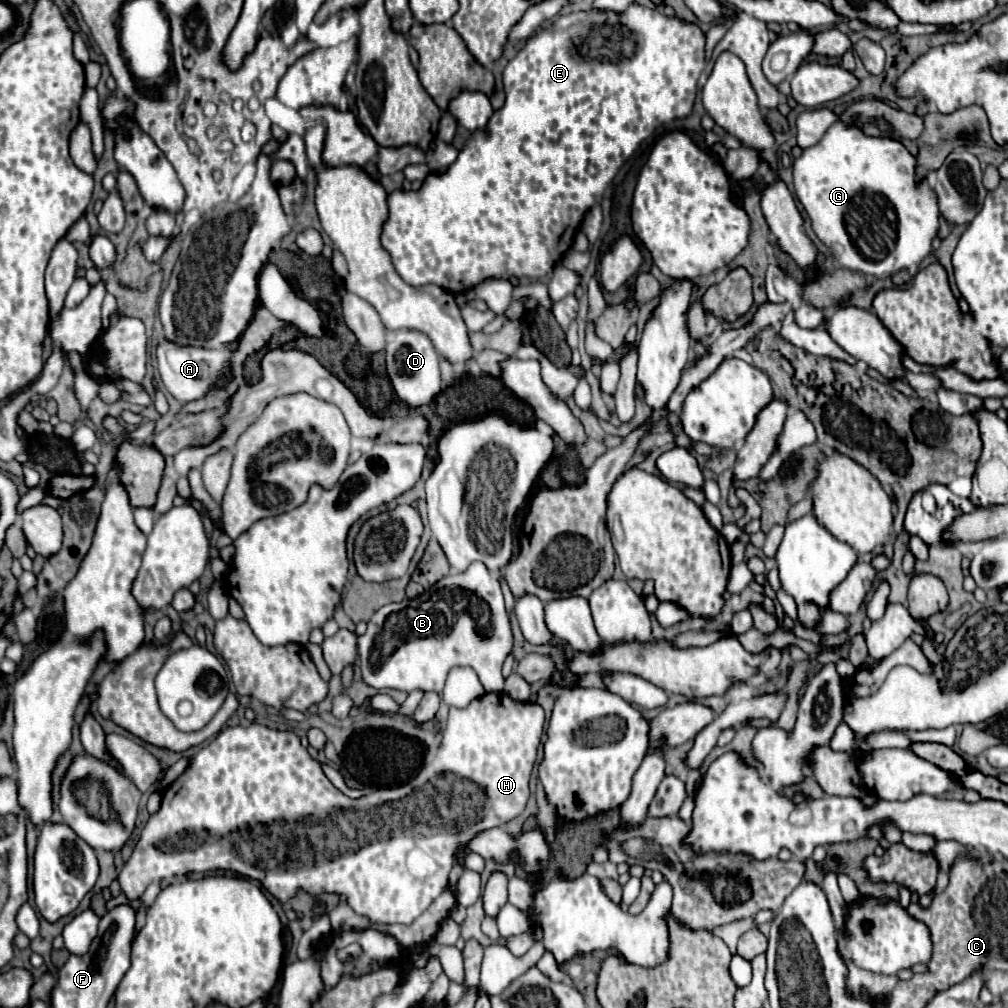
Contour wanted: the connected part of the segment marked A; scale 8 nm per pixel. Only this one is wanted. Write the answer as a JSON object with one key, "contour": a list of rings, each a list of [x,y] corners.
{"contour":[[[162,339],[156,347],[156,359],[158,359],[158,371],[162,377],[162,383],[170,395],[174,395],[180,403],[188,403],[194,399],[200,399],[206,395],[212,383],[220,381],[222,373],[226,375],[228,369],[228,351],[218,349],[198,349],[190,345],[174,345],[172,341]]]}

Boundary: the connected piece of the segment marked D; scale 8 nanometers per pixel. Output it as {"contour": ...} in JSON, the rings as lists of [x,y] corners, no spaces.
{"contour":[[[398,329],[388,335],[386,373],[390,377],[390,383],[396,391],[396,395],[412,407],[430,405],[430,401],[442,391],[438,353],[436,353],[430,337],[426,337],[424,333],[418,333],[414,329]]]}

